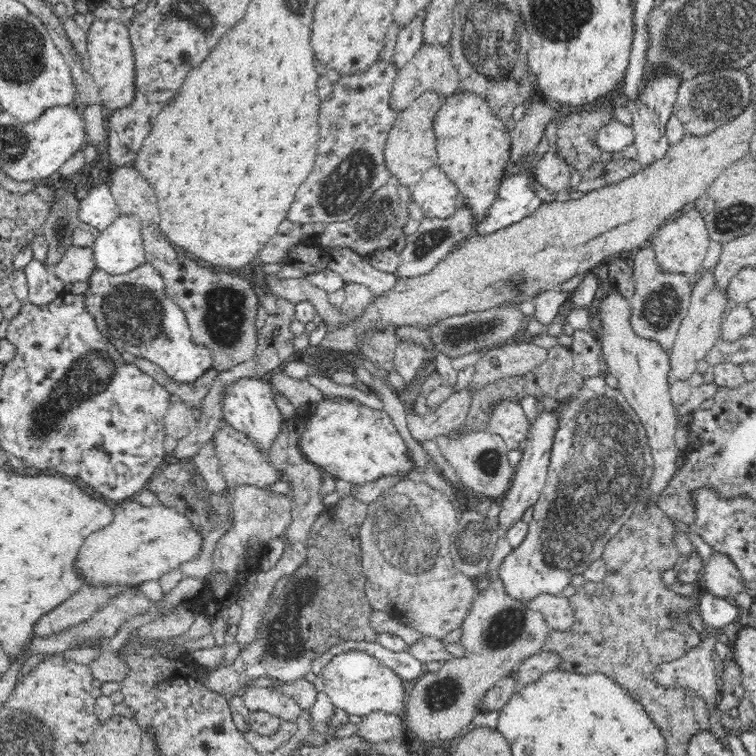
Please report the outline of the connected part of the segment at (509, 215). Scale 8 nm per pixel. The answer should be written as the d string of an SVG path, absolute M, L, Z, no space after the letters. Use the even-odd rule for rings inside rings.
M521 163L508 168L508 180L501 182L496 200L488 208L488 212L478 219L475 224L476 235L491 235L500 229L508 228L532 214L540 205L538 195L528 187L534 182L534 175L530 178L522 173Z

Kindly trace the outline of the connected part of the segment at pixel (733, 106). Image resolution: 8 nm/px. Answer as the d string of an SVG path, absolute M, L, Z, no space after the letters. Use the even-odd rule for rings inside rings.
M745 70L708 71L690 77L679 85L674 114L683 122L687 134L700 136L720 128L722 124L738 116L750 104L753 95Z

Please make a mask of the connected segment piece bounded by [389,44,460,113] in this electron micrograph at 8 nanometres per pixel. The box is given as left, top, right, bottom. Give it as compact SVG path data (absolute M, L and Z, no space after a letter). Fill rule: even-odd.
M423 44L420 50L397 71L389 92L389 101L392 109L400 113L425 92L434 91L442 97L447 97L458 90L460 90L460 77L456 67L450 62L449 49L442 45Z

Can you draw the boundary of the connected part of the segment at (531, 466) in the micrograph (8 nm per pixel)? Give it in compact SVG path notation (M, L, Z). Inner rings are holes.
M571 398L564 399L562 401L553 401L546 408L540 411L536 418L530 422L529 430L527 433L526 443L522 449L522 456L520 456L520 462L515 466L515 475L508 492L503 496L504 500L499 504L500 510L500 533L503 534L512 526L512 524L518 522L523 516L524 511L527 508L534 507L534 504L539 500L540 494L547 481L547 470L550 464L550 455L552 452L552 446L554 446L554 440L556 440L556 432L560 428L560 419L562 407L572 402Z

